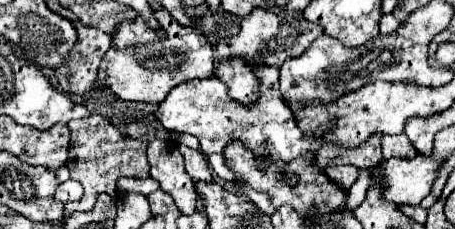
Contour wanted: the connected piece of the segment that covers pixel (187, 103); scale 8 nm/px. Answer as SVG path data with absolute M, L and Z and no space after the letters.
M266 66L256 70L258 70L258 82L262 86L258 106L244 108L238 106L236 102L230 102L226 94L226 86L222 86L218 78L206 78L206 80L186 82L170 90L168 98L158 106L154 114L166 130L178 130L196 136L200 140L200 150L206 156L214 152L222 154L230 142L240 140L248 150L252 150L260 170L266 170L270 162L278 162L278 160L292 162L300 158L302 152L318 152L322 140L306 138L302 130L294 126L294 116L290 114L290 108L286 106L280 94L278 68Z

